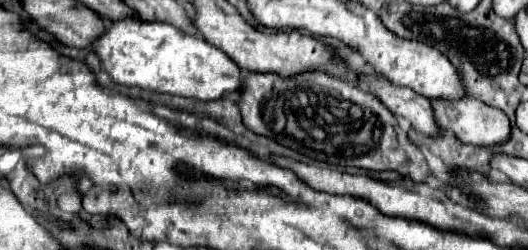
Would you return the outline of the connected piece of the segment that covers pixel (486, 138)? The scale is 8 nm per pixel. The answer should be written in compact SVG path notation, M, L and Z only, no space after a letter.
M463 96L457 100L441 100L441 98L429 98L431 108L433 108L433 116L439 128L453 132L457 138L461 138L461 142L469 142L469 144L483 144L483 146L491 146L491 144L499 144L505 142L509 138L509 120L507 116L497 110L487 106L485 102L471 98L471 96Z

